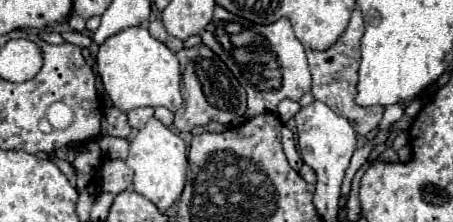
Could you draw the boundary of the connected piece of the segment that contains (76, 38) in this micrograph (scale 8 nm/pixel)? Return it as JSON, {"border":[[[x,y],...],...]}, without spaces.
{"border":[[[65,32],[62,33],[64,40],[70,44],[76,44],[80,48],[90,46],[90,38],[78,32]]]}

